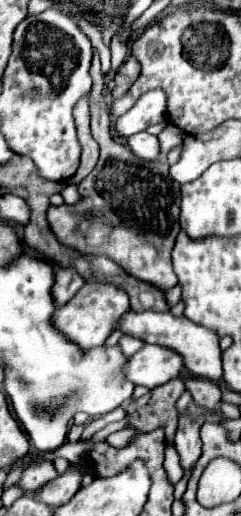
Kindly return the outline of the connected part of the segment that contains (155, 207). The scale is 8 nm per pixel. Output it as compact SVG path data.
M94 50L92 66L92 90L88 98L90 106L90 128L92 138L100 144L100 158L90 176L82 180L80 194L82 202L68 206L50 206L46 212L46 220L50 230L58 238L62 246L74 248L82 254L106 256L114 260L126 274L148 282L162 292L176 286L176 274L170 262L170 250L174 246L176 234L180 232L178 224L178 190L180 184L174 184L168 176L168 162L156 160L146 164L146 160L138 160L126 144L120 144L112 138L110 126L110 106L104 98L104 76L100 72L100 54Z

